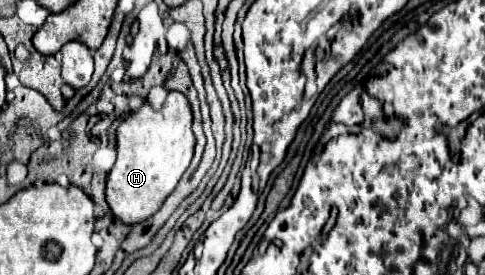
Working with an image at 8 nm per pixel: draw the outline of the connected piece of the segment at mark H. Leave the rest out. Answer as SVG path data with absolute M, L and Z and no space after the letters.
M170 90L162 108L158 108L158 110L150 102L144 102L140 110L130 112L120 122L116 138L118 138L118 144L116 144L118 160L106 180L106 202L116 220L138 224L138 222L144 222L146 218L150 218L162 206L162 202L176 188L178 180L182 178L182 174L186 172L186 168L190 166L190 160L194 156L196 138L192 132L192 108L190 108L188 98L182 92Z

